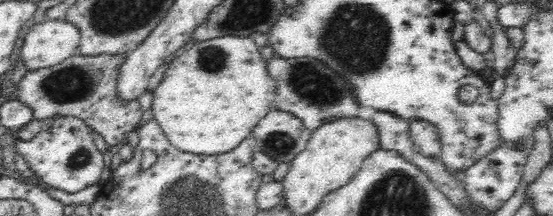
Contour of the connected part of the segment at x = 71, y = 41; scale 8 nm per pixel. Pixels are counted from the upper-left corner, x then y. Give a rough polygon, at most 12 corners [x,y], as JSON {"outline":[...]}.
{"outline":[[47,19],[21,48],[28,70],[81,53],[81,29]]}

